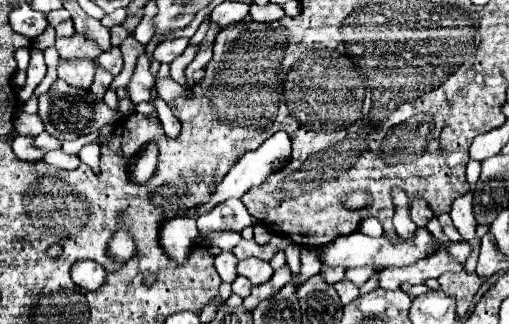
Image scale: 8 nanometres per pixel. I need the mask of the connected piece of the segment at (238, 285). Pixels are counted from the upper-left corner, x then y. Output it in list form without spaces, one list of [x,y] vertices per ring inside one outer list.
[[[238,276],[238,278],[232,282],[232,292],[238,294],[238,296],[242,296],[242,298],[246,298],[246,296],[250,294],[250,288],[252,288],[252,284],[250,284],[250,280],[246,280],[244,276]]]

